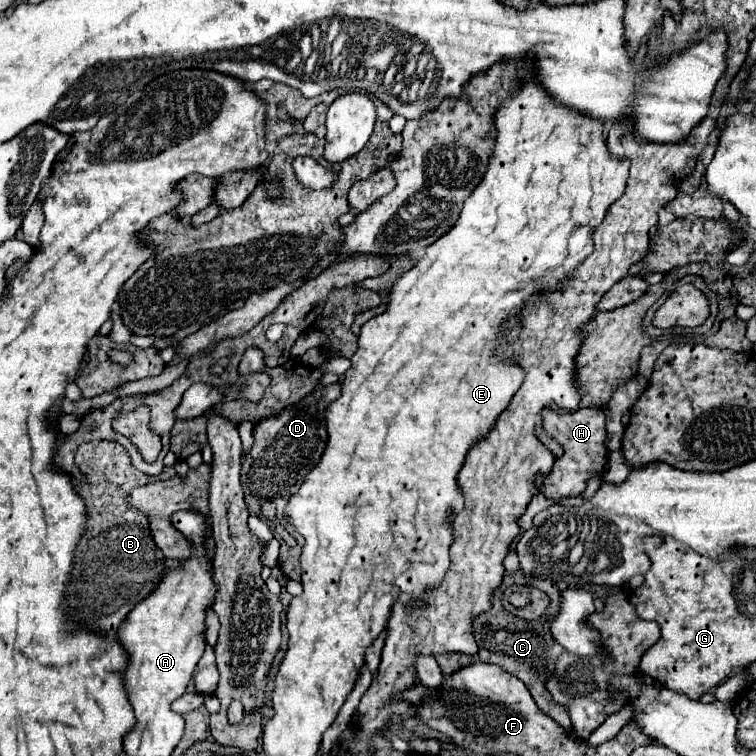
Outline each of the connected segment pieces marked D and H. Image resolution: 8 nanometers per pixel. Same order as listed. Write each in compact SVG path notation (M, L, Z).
M340 380L330 384L330 386L318 386L316 392L308 394L298 404L284 408L278 416L272 416L272 418L266 418L266 420L260 420L258 424L254 424L254 430L252 430L254 444L252 444L252 450L242 456L242 474L240 474L244 496L246 496L246 508L250 514L260 514L260 506L264 502L274 502L276 504L276 516L282 516L290 494L298 492L298 488L302 486L302 480L306 478L310 468L314 468L314 464L320 460L320 456L326 448L328 436L324 434L324 430L326 430L324 410L338 396L340 396Z
M578 408L574 412L566 414L554 414L546 410L542 414L544 430L550 432L562 446L564 454L554 462L550 474L540 474L538 488L546 494L550 500L560 500L564 496L580 496L586 490L586 484L596 474L604 474L606 462L608 462L608 450L606 450L606 414L602 408Z

